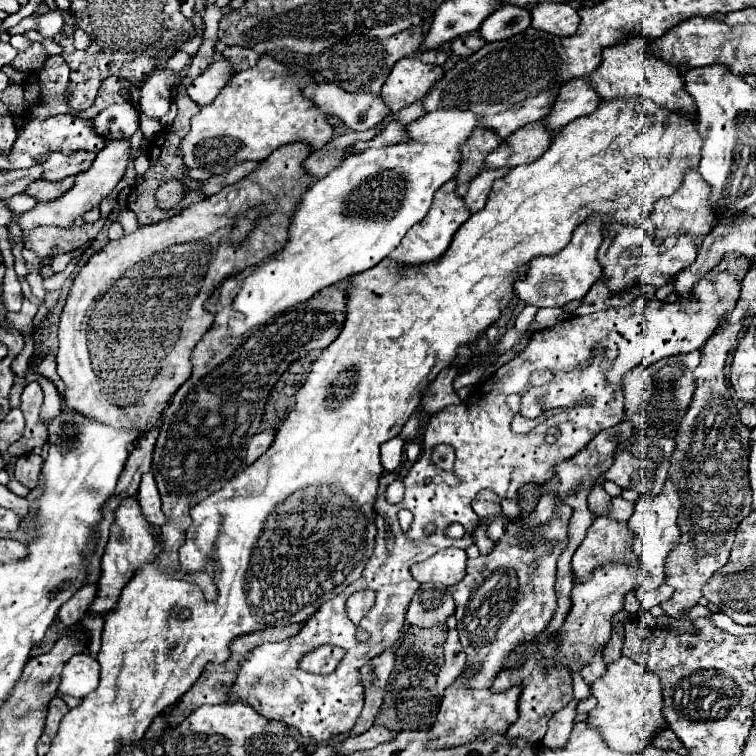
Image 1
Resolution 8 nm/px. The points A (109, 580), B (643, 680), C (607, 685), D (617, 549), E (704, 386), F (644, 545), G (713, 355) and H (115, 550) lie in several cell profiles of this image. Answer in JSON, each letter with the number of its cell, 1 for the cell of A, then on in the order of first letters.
{"A":1,"B":2,"C":2,"D":3,"E":4,"F":5,"G":4,"H":1}

